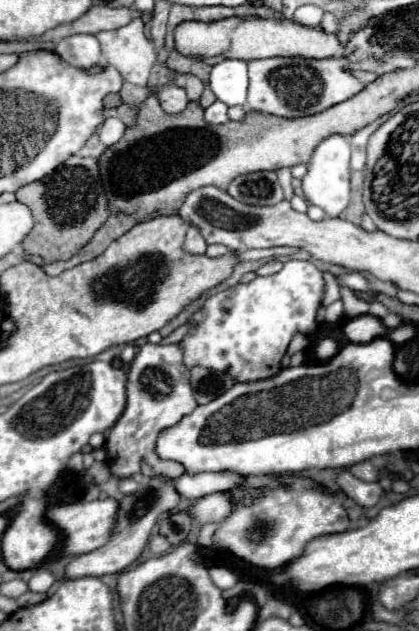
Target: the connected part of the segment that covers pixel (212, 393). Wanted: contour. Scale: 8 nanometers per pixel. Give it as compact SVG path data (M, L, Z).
M207 367L191 369L191 387L197 403L209 403L235 385L235 379L227 373L217 373Z

